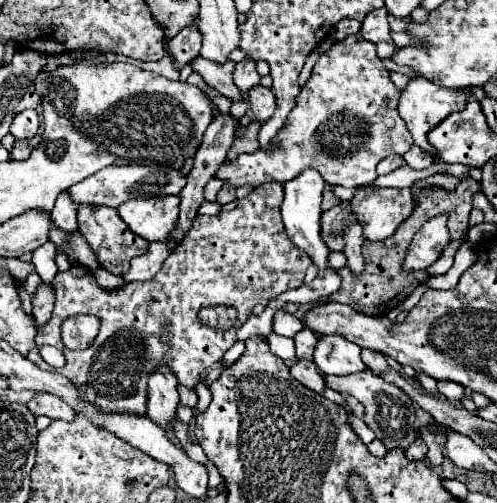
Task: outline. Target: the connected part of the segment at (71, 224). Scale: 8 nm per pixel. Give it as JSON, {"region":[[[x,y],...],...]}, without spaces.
{"region":[[[68,192],[60,194],[60,198],[56,200],[56,206],[54,206],[54,210],[50,214],[52,214],[54,226],[64,230],[66,234],[72,234],[78,228],[76,206],[72,206],[72,202],[68,202]]]}

